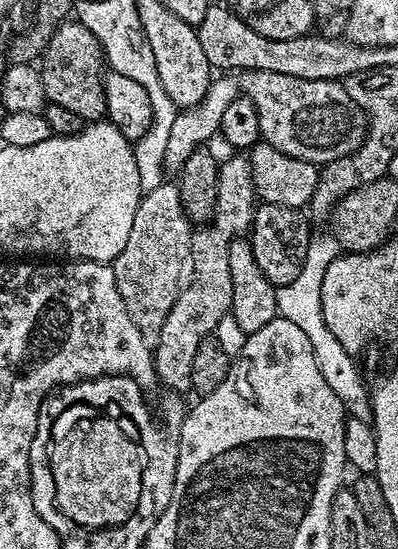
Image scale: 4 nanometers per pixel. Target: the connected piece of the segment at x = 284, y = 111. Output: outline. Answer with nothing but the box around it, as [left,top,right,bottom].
[241,70,366,165]

